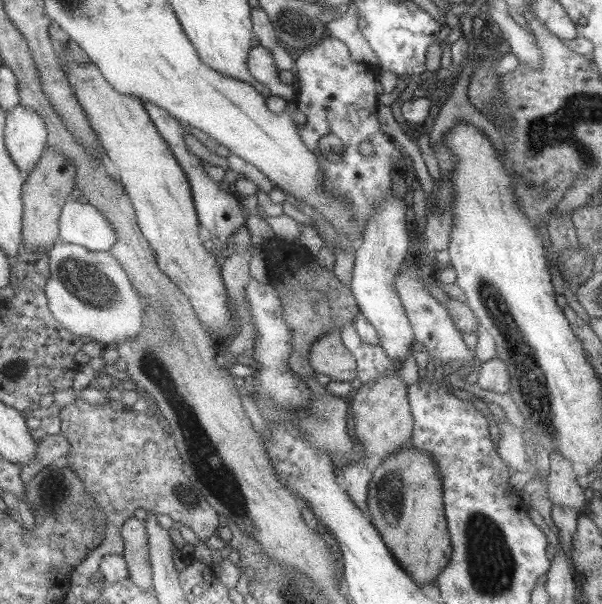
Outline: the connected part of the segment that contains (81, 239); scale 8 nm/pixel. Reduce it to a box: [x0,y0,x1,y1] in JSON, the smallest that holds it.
[61,199,115,251]

